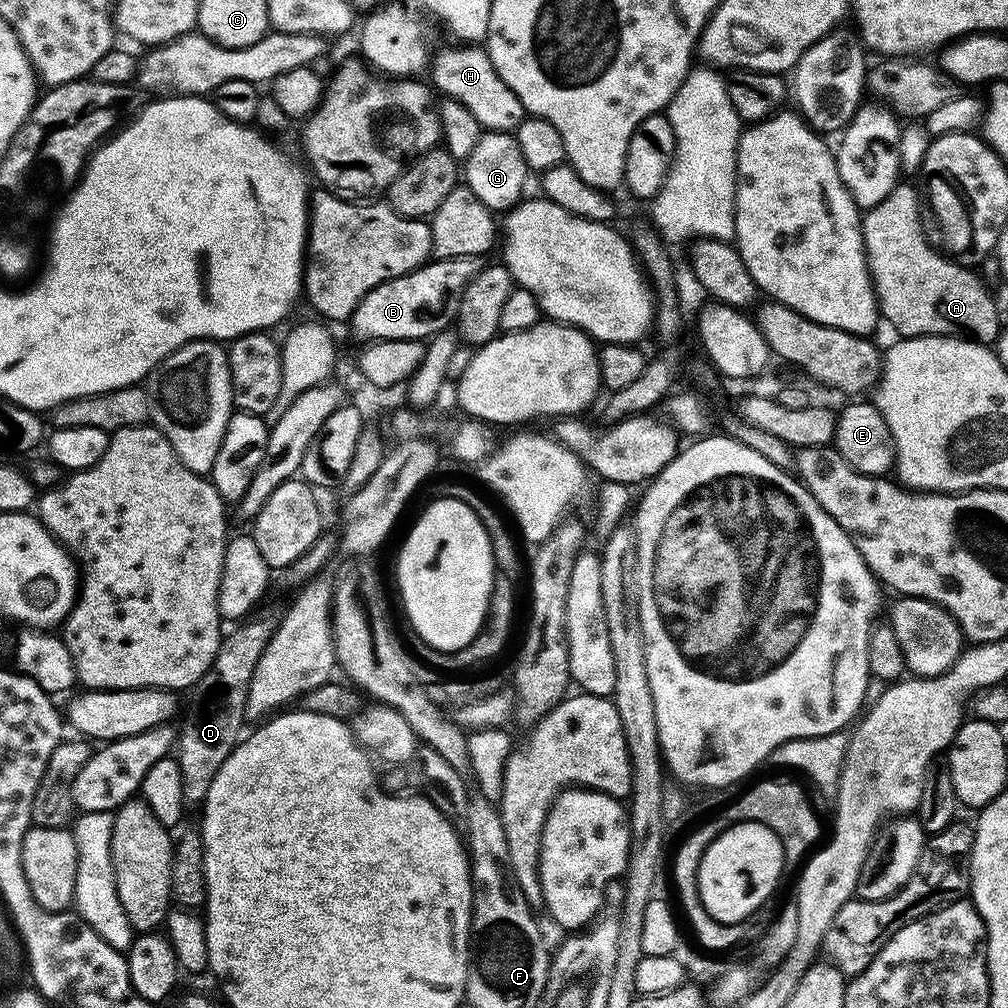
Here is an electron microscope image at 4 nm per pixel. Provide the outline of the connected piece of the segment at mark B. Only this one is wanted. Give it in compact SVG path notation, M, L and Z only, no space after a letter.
M450 258L449 260L433 259L421 264L412 272L393 280L374 286L362 298L350 318L352 332L360 342L378 340L418 340L427 341L437 332L447 329L448 324L460 314L460 302L468 284L482 267L479 259Z

